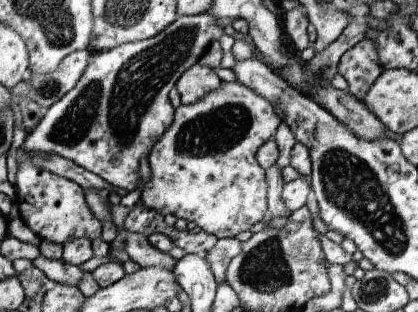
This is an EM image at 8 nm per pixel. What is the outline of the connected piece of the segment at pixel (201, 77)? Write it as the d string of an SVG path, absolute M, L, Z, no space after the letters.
M195 63L195 66L183 73L177 85L183 105L195 104L221 86L222 80L216 73L219 71L217 69Z

